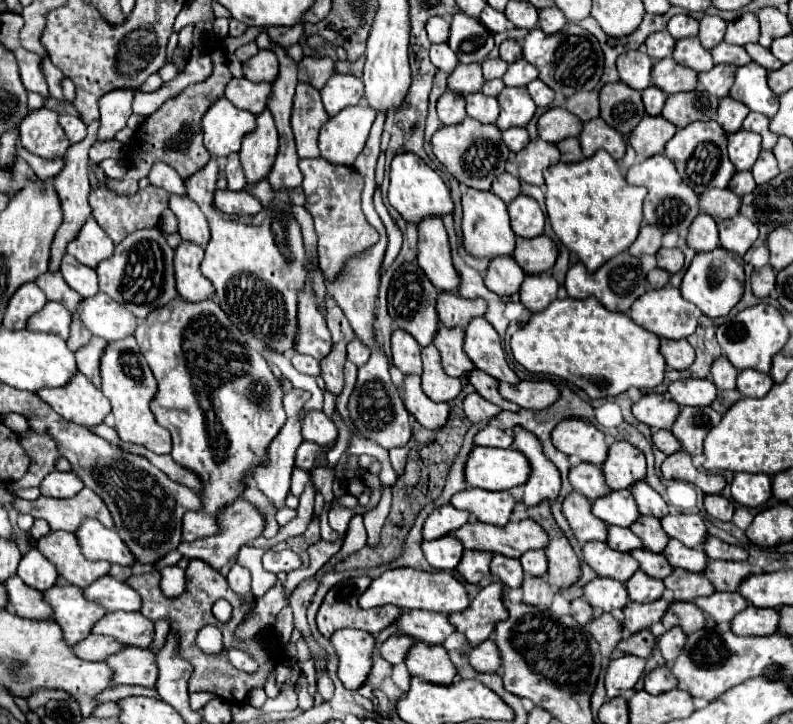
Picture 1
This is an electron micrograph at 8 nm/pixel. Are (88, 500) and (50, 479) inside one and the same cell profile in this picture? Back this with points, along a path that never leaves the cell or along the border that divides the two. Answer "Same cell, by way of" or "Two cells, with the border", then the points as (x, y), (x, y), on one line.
Two cells, with the border (40, 495), (58, 499), (69, 499), (73, 498), (73, 496), (76, 496), (84, 487)

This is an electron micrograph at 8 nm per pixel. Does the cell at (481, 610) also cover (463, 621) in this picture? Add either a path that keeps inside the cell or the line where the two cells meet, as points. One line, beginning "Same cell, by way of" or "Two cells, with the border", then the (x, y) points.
Same cell, by way of (473, 620)

